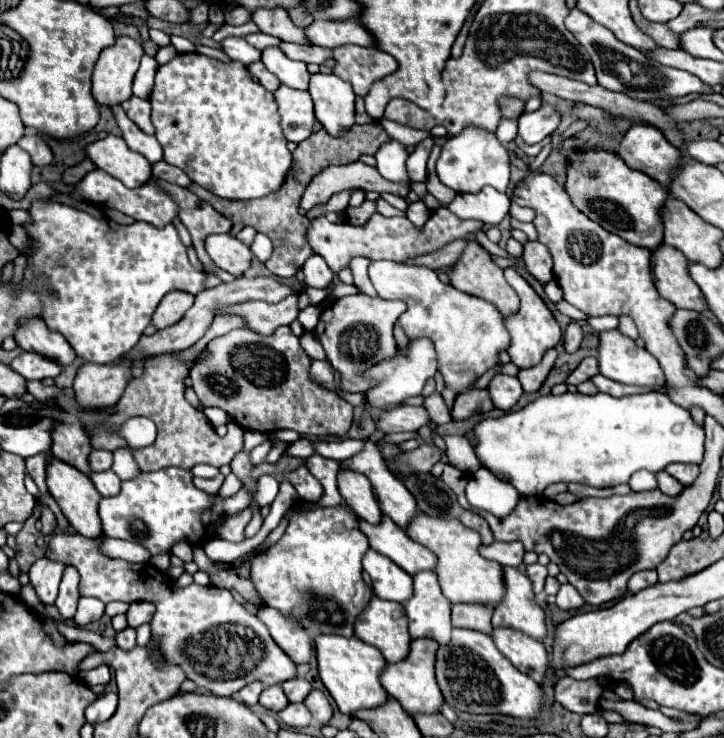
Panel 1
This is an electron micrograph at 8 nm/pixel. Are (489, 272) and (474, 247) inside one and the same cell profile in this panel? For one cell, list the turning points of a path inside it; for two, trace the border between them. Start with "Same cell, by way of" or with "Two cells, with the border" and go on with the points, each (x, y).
Same cell, by way of (484, 260)

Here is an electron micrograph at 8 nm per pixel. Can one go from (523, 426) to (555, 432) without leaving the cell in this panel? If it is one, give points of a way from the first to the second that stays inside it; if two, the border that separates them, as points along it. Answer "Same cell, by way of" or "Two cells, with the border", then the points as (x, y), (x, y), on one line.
Same cell, by way of (540, 425)

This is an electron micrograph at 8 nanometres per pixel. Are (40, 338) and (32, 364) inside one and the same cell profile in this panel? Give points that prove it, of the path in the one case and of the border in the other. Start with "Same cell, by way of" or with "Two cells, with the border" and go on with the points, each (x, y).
Two cells, with the border (24, 352), (36, 353), (41, 357), (51, 359), (51, 361), (55, 361), (55, 363), (58, 363), (63, 368)

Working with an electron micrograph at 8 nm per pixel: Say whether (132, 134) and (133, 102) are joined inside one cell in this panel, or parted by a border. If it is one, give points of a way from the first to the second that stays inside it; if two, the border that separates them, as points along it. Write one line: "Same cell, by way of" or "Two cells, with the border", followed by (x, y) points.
Two cells, with the border (121, 104), (122, 110), (125, 110), (127, 117), (143, 133), (155, 136)

